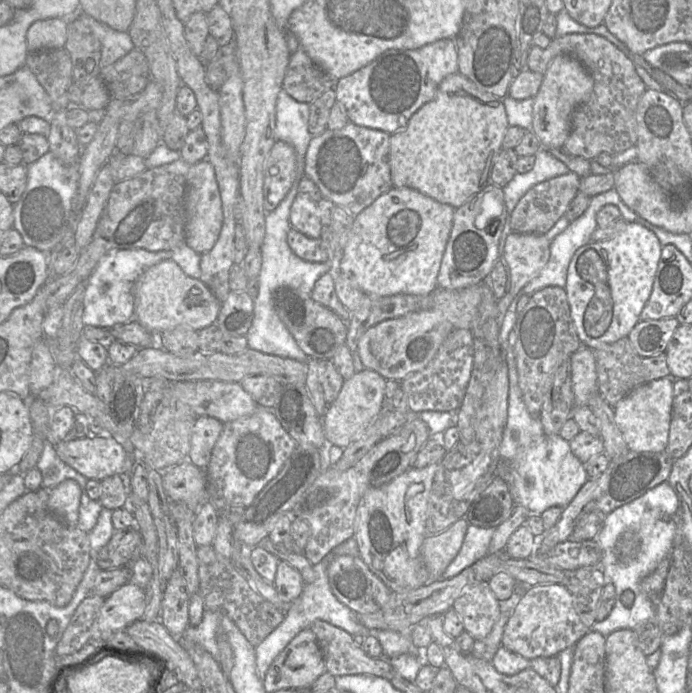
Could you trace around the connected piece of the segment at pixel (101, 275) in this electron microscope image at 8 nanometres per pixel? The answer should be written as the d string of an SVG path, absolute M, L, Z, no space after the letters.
M186 243L172 250L150 252L140 248L112 249L97 262L90 274L83 298L82 321L85 326L111 328L134 319L133 286L138 277L151 266L171 260L179 265L189 277L199 279L201 255L192 250Z

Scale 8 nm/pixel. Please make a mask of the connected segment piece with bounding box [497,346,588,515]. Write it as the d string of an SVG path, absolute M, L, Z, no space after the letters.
M510 346L509 349L505 350L505 360L509 381L508 416L499 449L500 461L497 466L497 476L502 477L508 483L514 505L526 507L531 515L541 515L545 510L554 506L565 508L588 480L585 465L572 453L568 441L564 440L559 434L546 435L540 417L533 417L528 412L518 385L513 347Z

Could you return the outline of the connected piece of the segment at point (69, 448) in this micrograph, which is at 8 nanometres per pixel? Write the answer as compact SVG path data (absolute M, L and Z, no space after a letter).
M107 434L81 439L67 438L55 445L57 456L87 479L103 480L127 472L127 454Z

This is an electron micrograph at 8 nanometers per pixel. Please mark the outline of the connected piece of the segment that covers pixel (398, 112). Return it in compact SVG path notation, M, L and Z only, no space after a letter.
M454 38L440 39L412 50L389 49L365 67L338 79L335 84L336 100L344 106L349 122L394 134L407 125L420 107L434 98L443 79L456 72L458 55Z

